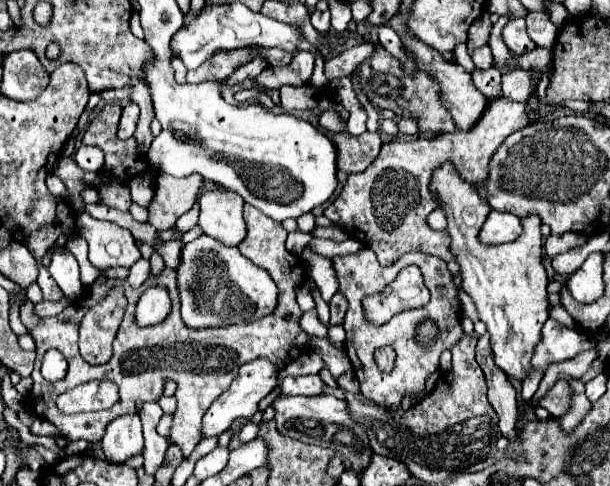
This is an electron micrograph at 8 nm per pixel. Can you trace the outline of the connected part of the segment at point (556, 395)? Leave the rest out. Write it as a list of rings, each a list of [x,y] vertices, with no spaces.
[[[557,381],[549,393],[539,399],[539,401],[533,401],[531,399],[531,405],[533,407],[545,407],[553,417],[561,417],[563,411],[569,409],[569,403],[571,403],[571,389],[569,389],[569,381]]]

